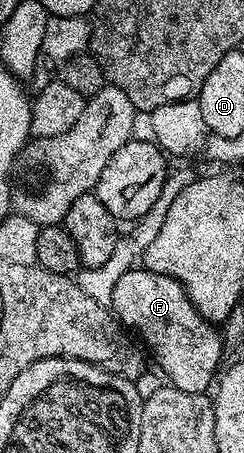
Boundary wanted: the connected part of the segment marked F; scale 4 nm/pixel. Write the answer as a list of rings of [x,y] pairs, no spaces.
[[[146,266],[132,267],[116,282],[109,307],[127,329],[135,328],[142,335],[141,343],[148,352],[150,347],[173,387],[205,393],[206,387],[215,383],[218,363],[224,356],[223,337],[215,325],[199,314],[179,280],[152,273]]]

